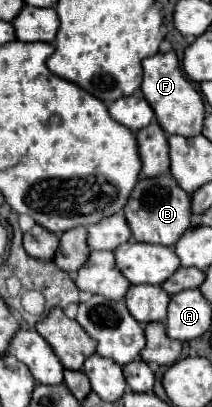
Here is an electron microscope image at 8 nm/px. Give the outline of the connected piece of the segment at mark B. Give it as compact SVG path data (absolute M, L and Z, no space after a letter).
M160 174L154 178L140 178L134 186L128 204L124 206L126 220L132 228L132 234L138 242L150 242L150 244L162 244L162 246L174 246L178 238L192 228L192 206L190 206L190 194L184 192L174 176Z

